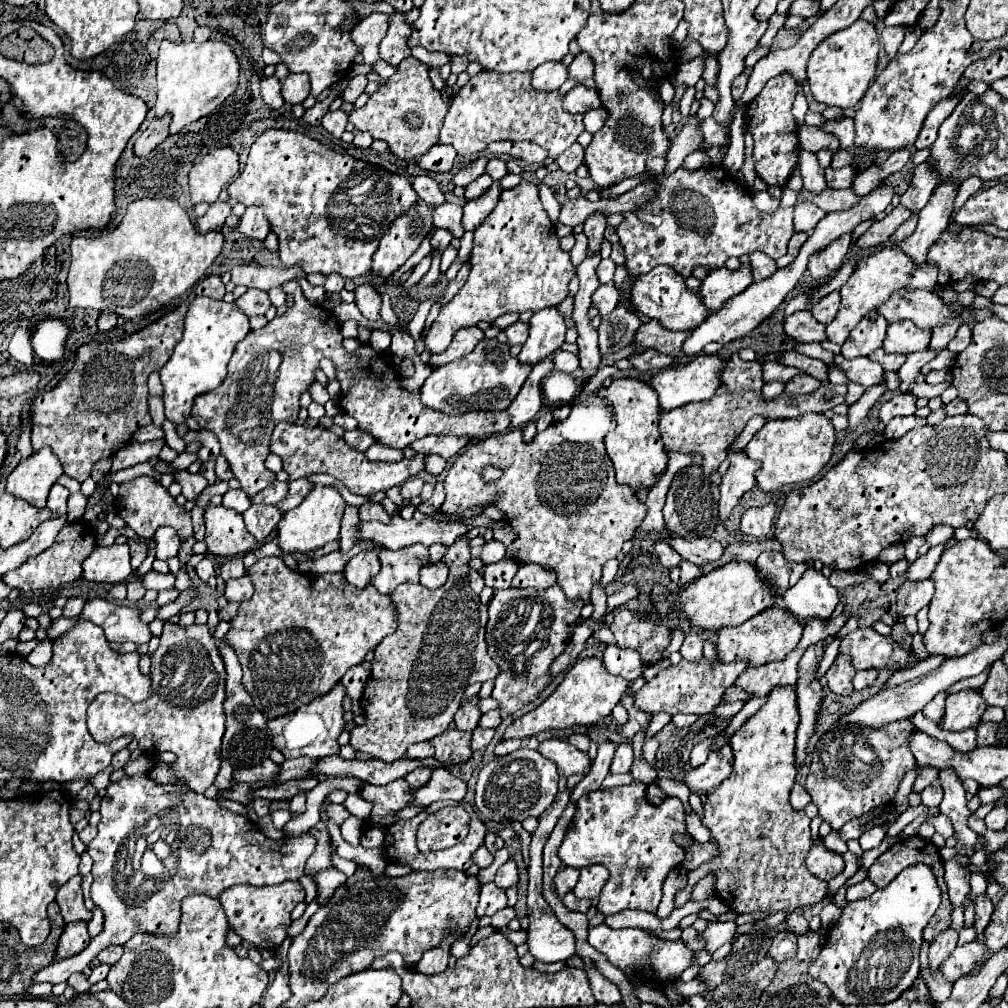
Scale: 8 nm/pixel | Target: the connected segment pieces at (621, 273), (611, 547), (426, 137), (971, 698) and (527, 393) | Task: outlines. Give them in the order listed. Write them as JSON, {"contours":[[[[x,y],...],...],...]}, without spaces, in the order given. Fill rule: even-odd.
{"contours":[[[[618,266],[616,274],[614,274],[614,284],[620,288],[624,282],[630,282],[628,288],[628,302],[630,306],[640,312],[644,318],[652,318],[658,320],[664,328],[670,330],[692,330],[696,326],[700,326],[704,322],[704,318],[710,314],[698,292],[696,290],[688,290],[684,284],[684,278],[678,276],[678,272],[674,272],[670,266],[656,266],[650,272],[642,274],[642,276],[630,276],[626,266]]],[[[592,394],[586,402],[576,398],[572,402],[570,416],[564,422],[550,424],[544,432],[538,432],[532,442],[524,442],[520,430],[508,430],[504,434],[492,434],[484,440],[472,442],[456,456],[456,462],[444,478],[446,498],[440,510],[444,510],[444,514],[464,514],[478,506],[496,506],[516,534],[514,542],[506,548],[506,558],[518,564],[538,562],[556,570],[558,584],[566,596],[570,596],[570,600],[590,604],[590,592],[602,578],[602,566],[618,556],[622,544],[634,536],[634,530],[646,516],[646,506],[638,500],[634,490],[616,482],[614,466],[604,448],[604,436],[610,430],[614,430],[610,404]],[[486,464],[502,468],[498,484],[486,484],[486,480],[482,480],[482,468],[486,468]]],[[[408,56],[396,70],[394,76],[384,80],[370,100],[350,114],[350,122],[356,130],[368,130],[374,138],[386,140],[390,144],[390,152],[398,158],[412,158],[414,150],[426,154],[430,146],[438,144],[438,132],[442,128],[442,120],[448,112],[448,106],[442,100],[442,94],[434,88],[428,66]]],[[[960,690],[956,694],[950,694],[946,698],[946,712],[938,722],[938,728],[948,732],[962,732],[974,728],[980,722],[986,708],[988,704],[980,696],[980,692]]],[[[548,356],[546,360],[542,360],[542,364],[536,364],[530,372],[530,376],[526,378],[526,384],[522,386],[522,390],[518,392],[518,396],[512,400],[510,408],[506,410],[506,414],[510,416],[510,426],[508,428],[522,428],[526,426],[530,420],[536,418],[540,406],[542,406],[542,392],[540,392],[540,380],[552,372],[552,356]]]]}

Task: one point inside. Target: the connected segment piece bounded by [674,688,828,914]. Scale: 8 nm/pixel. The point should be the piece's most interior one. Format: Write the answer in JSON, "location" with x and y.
{"location":[763,841]}

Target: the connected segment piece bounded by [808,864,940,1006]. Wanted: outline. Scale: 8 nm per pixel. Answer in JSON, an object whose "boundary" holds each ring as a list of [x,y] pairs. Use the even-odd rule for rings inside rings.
{"boundary":[[[926,864],[904,868],[886,888],[876,890],[870,898],[848,902],[842,916],[828,930],[828,938],[818,958],[810,962],[810,976],[824,982],[840,1004],[888,1004],[908,990],[920,974],[918,952],[922,946],[922,930],[940,906],[940,888],[934,872]]]}

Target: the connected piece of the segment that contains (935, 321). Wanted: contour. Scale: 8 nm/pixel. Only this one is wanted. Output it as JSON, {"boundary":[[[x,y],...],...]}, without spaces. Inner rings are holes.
{"boundary":[[[900,290],[878,310],[882,310],[882,316],[888,322],[912,320],[922,330],[934,330],[938,324],[956,318],[932,290]]]}

